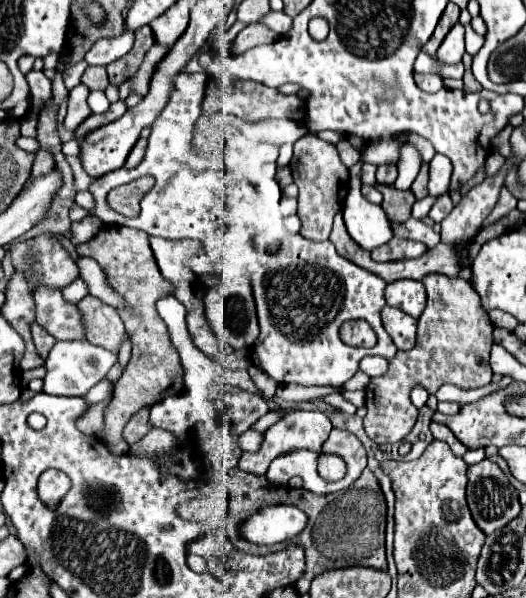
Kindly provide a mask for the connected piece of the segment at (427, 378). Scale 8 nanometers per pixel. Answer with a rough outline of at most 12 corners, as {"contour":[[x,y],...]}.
{"contour":[[423,278],[417,346],[365,390],[365,432],[401,442],[423,384],[491,382],[493,326],[467,280]]}

